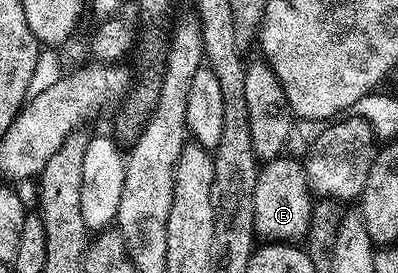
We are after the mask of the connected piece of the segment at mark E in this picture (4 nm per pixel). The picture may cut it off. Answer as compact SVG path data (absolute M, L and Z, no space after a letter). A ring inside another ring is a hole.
M282 154L275 160L270 160L257 173L255 182L255 230L257 236L269 242L297 242L308 237L309 223L313 213L314 197L305 181L305 170L300 159L288 160L288 155Z

